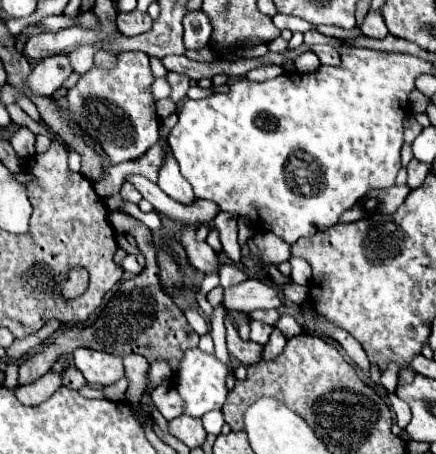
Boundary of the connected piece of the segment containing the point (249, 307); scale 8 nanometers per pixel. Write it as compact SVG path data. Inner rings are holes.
M257 276L241 282L239 286L225 290L223 294L223 306L227 310L241 310L247 314L259 308L279 308L281 304L283 300L277 288L271 284L271 280Z

